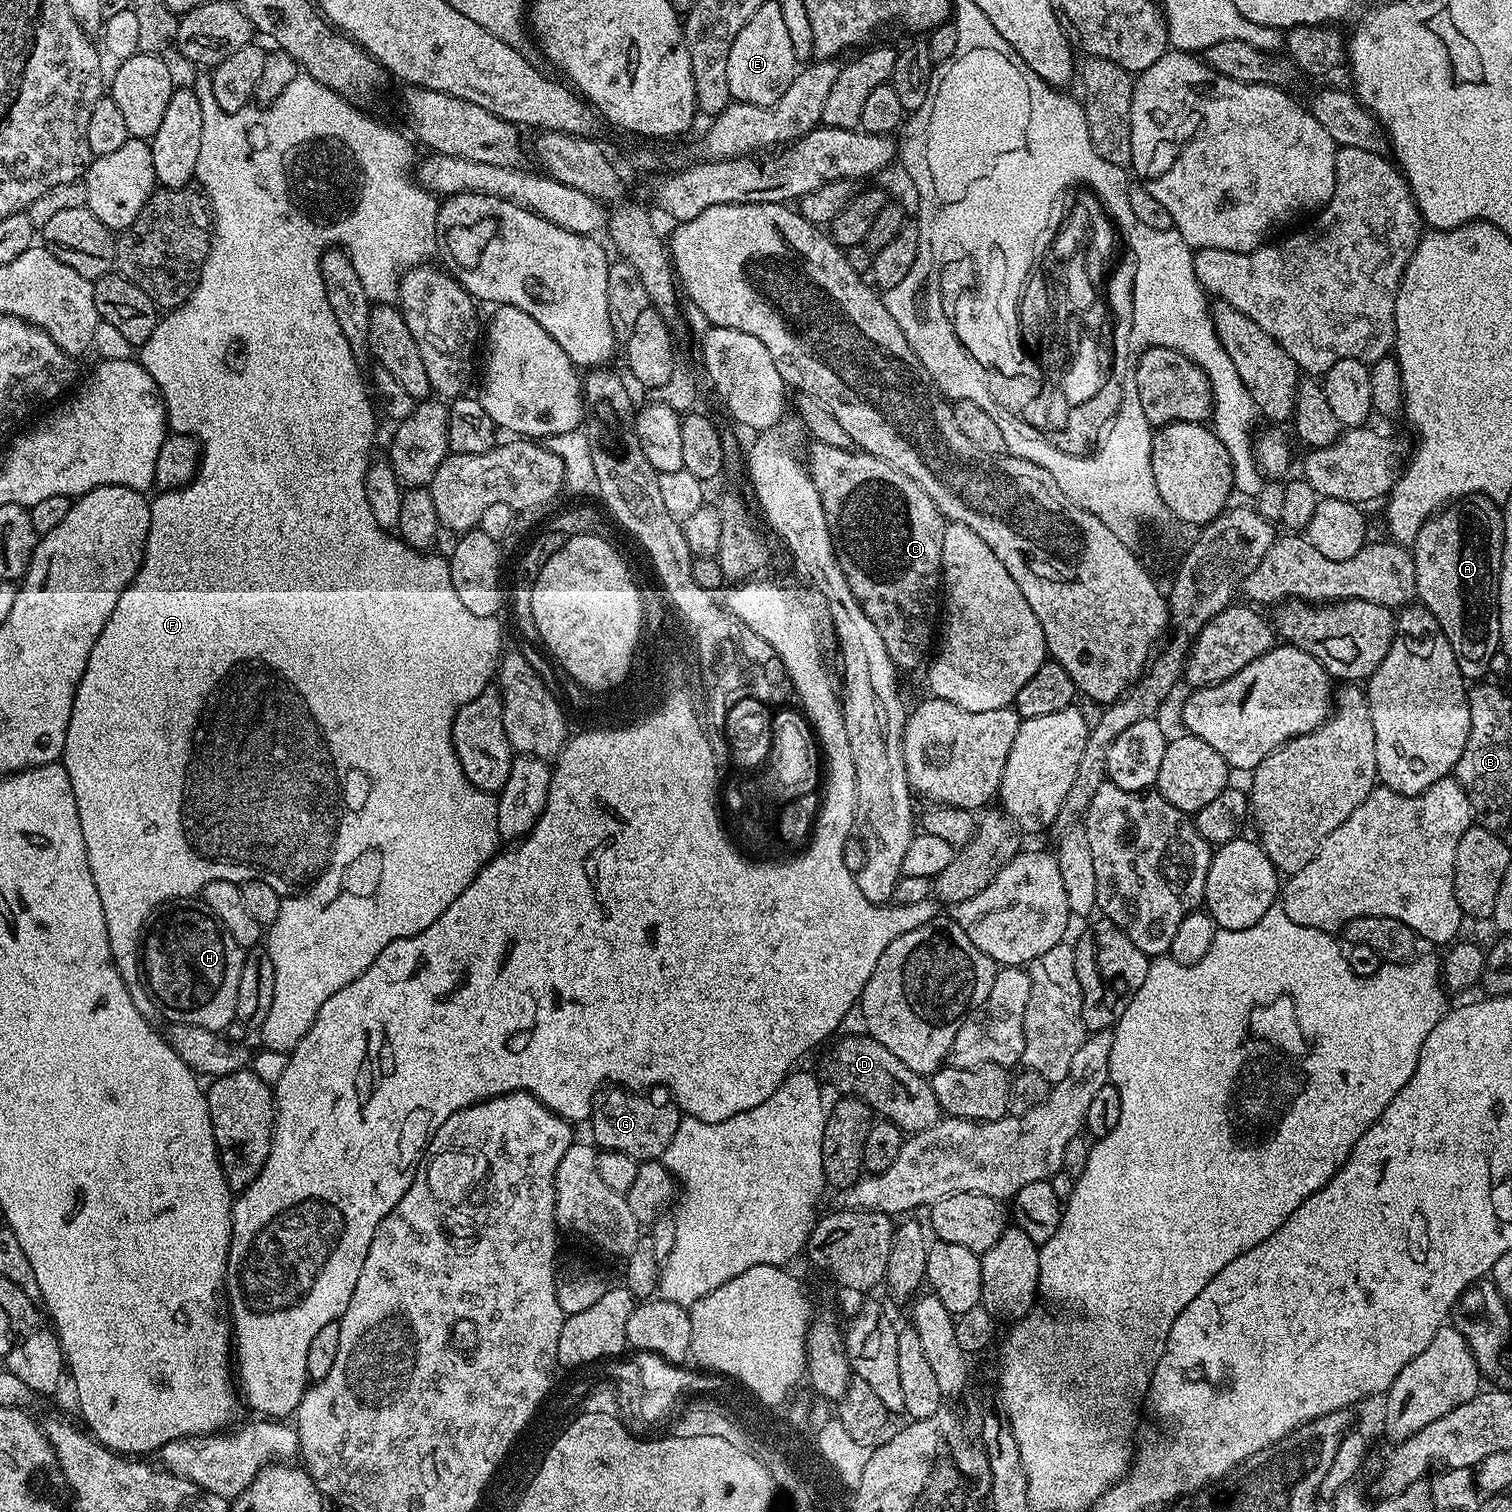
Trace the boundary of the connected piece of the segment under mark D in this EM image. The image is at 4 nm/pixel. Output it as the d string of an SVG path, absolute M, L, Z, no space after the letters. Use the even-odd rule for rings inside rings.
M867 1034L839 1040L835 1041L837 1044L829 1050L824 1060L823 1079L828 1079L840 1094L861 1100L877 1117L898 1126L905 1134L922 1132L941 1120L940 1103L938 1098L934 1098L931 1083L910 1070L906 1062L894 1058L894 1054L890 1054L882 1042Z

